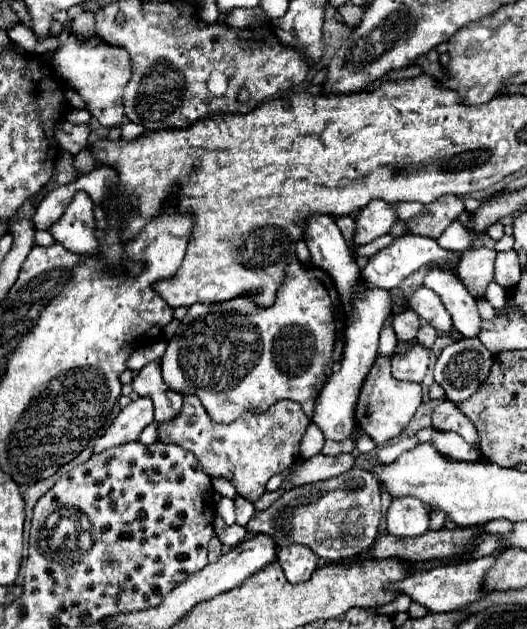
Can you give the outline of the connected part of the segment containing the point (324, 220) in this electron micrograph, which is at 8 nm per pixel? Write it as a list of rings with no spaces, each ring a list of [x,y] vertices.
[[[310,216],[306,222],[306,234],[304,242],[308,244],[308,250],[312,254],[312,264],[322,268],[330,278],[334,280],[338,294],[342,296],[342,304],[346,308],[346,346],[342,356],[342,370],[332,374],[330,380],[324,384],[318,400],[316,410],[312,416],[312,422],[322,430],[322,434],[330,440],[346,440],[356,426],[354,422],[354,406],[356,398],[360,394],[362,382],[374,364],[376,350],[378,350],[378,334],[384,326],[384,320],[392,314],[392,300],[386,298],[386,290],[374,288],[362,280],[362,270],[356,264],[352,248],[346,244],[338,224],[332,220],[332,216]]]

